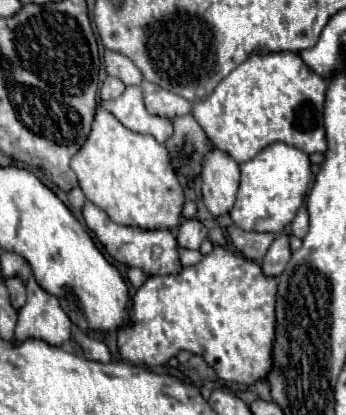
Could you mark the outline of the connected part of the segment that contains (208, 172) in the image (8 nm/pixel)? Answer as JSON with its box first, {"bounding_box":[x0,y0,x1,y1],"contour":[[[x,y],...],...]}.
{"bounding_box":[202,147,240,215],"contour":[[[212,147],[202,159],[202,199],[212,215],[230,211],[240,183],[240,167],[224,151]]]}

